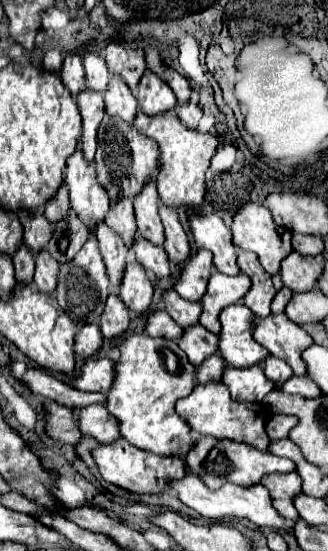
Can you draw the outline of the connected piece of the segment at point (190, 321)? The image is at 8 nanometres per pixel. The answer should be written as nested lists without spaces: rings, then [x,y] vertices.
[[[167,291],[163,295],[163,303],[167,313],[173,317],[173,321],[179,323],[183,329],[199,323],[199,315],[203,313],[203,307],[199,303],[189,303],[181,299],[175,291]]]

